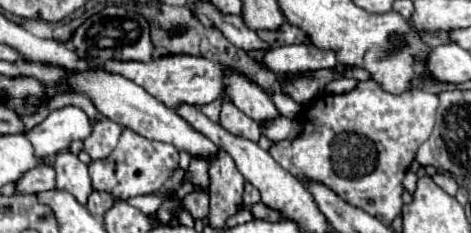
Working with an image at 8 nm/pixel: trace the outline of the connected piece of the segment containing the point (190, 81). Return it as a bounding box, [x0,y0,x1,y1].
[89,56,225,108]

